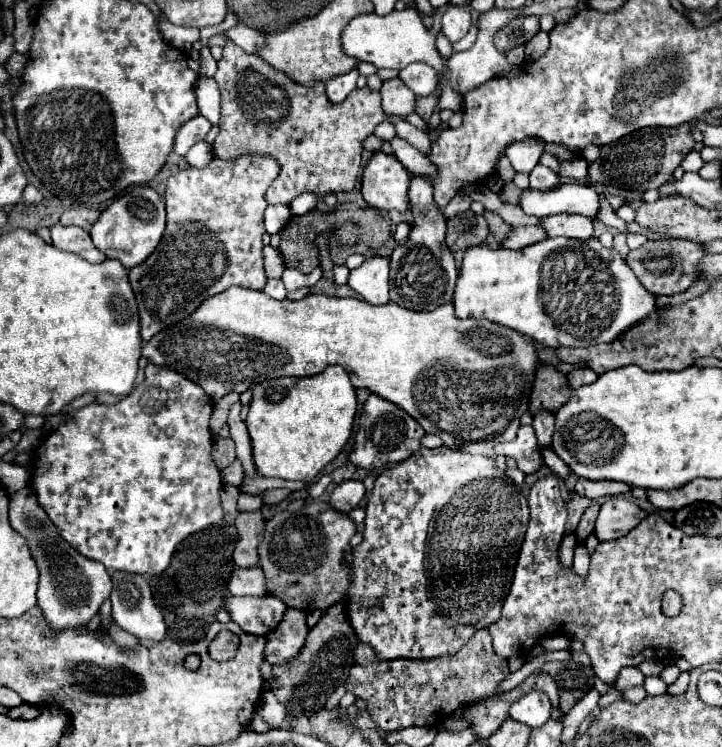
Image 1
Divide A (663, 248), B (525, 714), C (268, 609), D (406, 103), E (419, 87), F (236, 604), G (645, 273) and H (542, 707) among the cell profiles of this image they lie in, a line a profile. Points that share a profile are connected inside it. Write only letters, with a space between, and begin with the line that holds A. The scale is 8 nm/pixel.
A G
B H
C F
D
E

